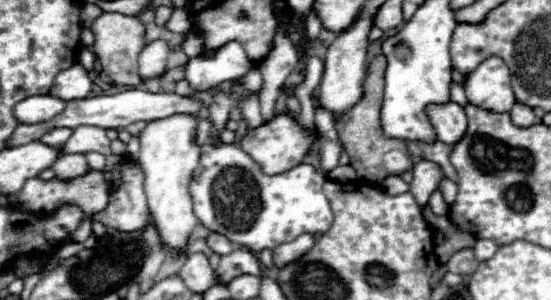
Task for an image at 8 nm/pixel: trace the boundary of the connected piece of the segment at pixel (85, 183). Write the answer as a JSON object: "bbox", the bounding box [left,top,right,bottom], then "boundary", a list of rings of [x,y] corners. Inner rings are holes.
{"bbox":[17,171,109,243],"boundary":[[[91,171],[87,175],[83,175],[83,179],[75,179],[75,183],[59,183],[59,179],[51,179],[51,181],[41,181],[39,177],[29,179],[23,187],[23,191],[17,197],[19,207],[23,207],[25,211],[31,213],[55,213],[59,207],[63,205],[77,205],[83,211],[83,219],[79,223],[79,227],[75,231],[71,231],[63,243],[85,243],[87,237],[91,235],[91,217],[99,211],[103,211],[109,203],[109,195],[107,195],[107,183],[103,173],[99,171]]]}

